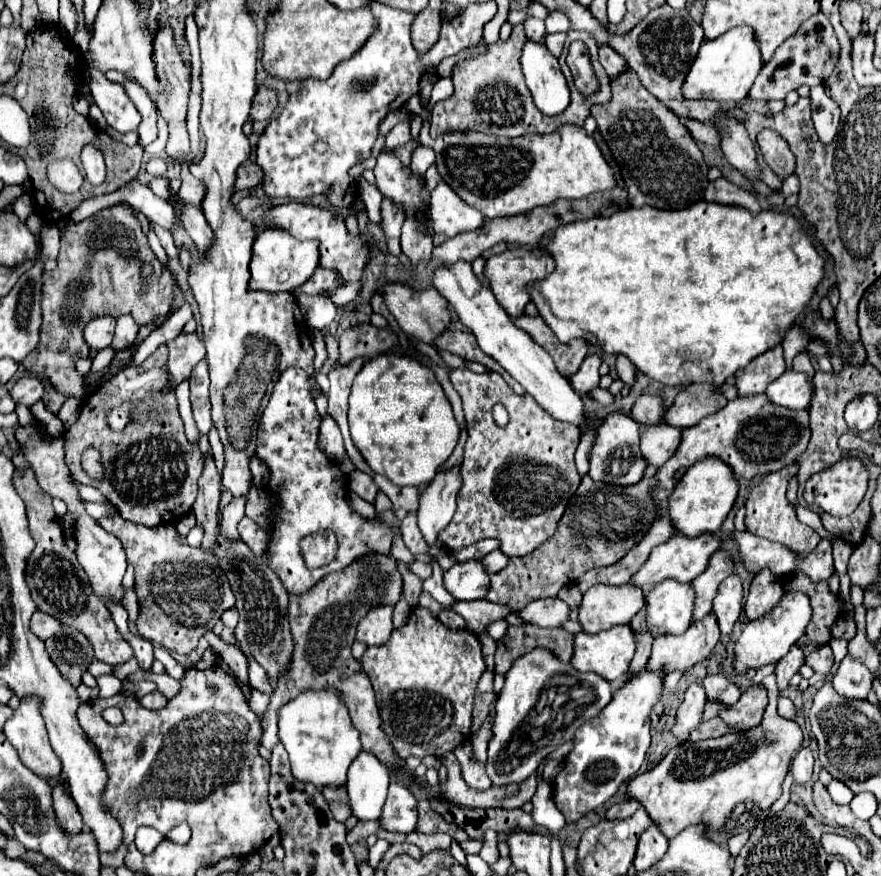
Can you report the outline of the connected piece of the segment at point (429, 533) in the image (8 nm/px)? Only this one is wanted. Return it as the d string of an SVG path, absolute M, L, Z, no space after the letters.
M458 466L446 474L438 474L424 494L420 496L418 526L428 546L432 546L442 528L448 526L456 510L456 494L462 480L458 478Z

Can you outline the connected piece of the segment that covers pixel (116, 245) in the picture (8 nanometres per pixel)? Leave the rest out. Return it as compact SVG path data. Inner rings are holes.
M114 206L96 212L88 220L76 224L68 222L66 230L60 238L60 254L58 254L58 266L52 272L42 274L42 326L40 326L40 342L38 346L22 360L24 368L30 374L46 378L60 394L68 398L84 398L88 392L84 384L84 376L76 370L76 360L86 358L90 348L84 340L84 328L92 318L98 318L102 314L120 318L122 314L130 314L138 326L148 324L154 316L162 316L170 312L170 286L174 284L170 272L166 266L162 266L148 246L146 234L140 230L138 220L132 216L132 212L126 206ZM142 266L150 266L152 274L150 278L142 278Z

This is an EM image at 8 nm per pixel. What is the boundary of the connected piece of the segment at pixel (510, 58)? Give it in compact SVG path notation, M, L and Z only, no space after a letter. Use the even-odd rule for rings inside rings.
M516 24L506 42L498 40L498 42L488 46L488 52L484 56L478 56L478 58L472 58L472 60L466 60L466 62L458 62L458 66L454 68L454 74L452 74L454 94L446 100L436 102L434 108L432 108L432 126L430 126L430 136L432 138L436 138L444 132L462 132L462 134L464 132L470 132L470 134L484 132L484 134L492 134L492 136L514 136L516 138L516 136L522 136L522 134L528 134L528 132L552 132L560 124L566 124L566 122L582 126L586 116L590 114L592 104L610 100L610 78L606 76L604 68L598 62L596 42L590 38L590 34L570 30L570 36L566 38L566 44L564 44L564 50L562 50L562 56L560 56L560 66L562 66L564 76L568 80L568 86L570 86L570 92L572 92L572 102L558 116L542 114L534 106L532 94L530 94L528 86L524 84L522 70L520 70L520 64L518 64L524 40L526 40L526 34L522 30L522 24ZM572 40L580 40L588 46L590 64L592 64L592 70L594 70L594 74L600 82L600 90L596 90L590 96L584 96L580 90L576 90L570 68L566 66L568 46L570 46Z

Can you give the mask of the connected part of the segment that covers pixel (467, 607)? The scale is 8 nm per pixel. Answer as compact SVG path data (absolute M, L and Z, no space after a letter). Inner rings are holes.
M474 600L474 602L458 602L454 604L454 610L464 616L466 626L470 632L480 634L482 630L486 630L492 622L506 618L508 614L512 614L512 610L508 606L490 602L490 600Z

